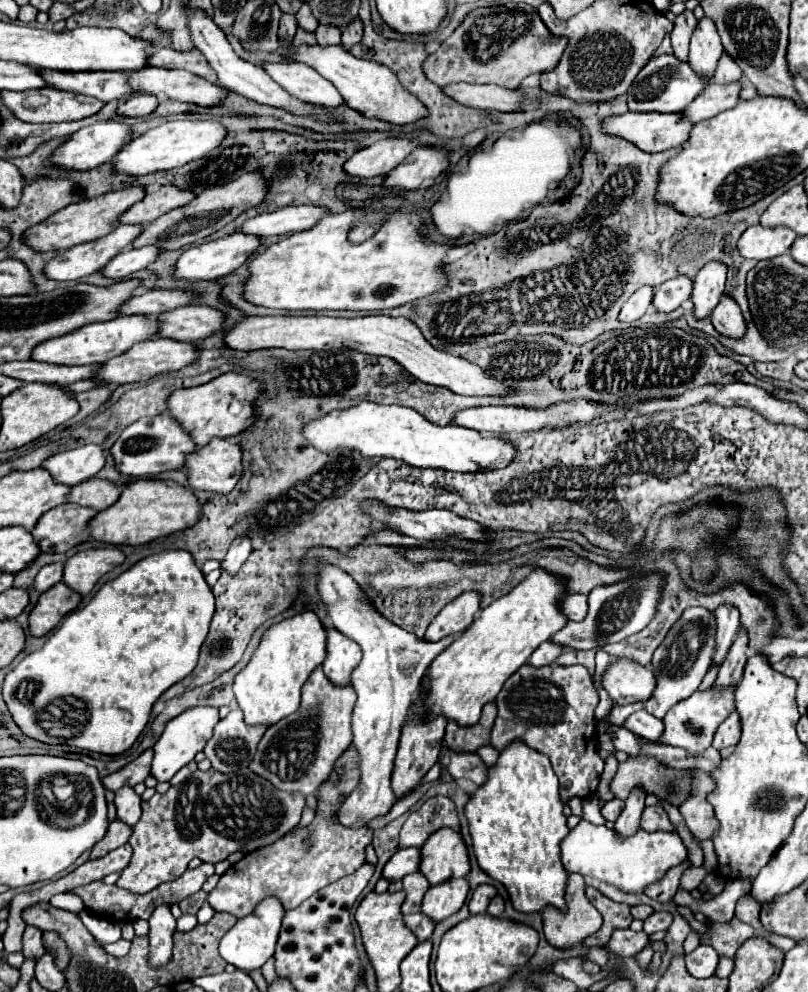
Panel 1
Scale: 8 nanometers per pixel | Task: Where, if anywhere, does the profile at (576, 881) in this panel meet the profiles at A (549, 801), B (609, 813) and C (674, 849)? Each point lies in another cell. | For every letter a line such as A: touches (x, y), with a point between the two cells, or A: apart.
A: touches (563, 898)
B: apart
C: touches (576, 873)

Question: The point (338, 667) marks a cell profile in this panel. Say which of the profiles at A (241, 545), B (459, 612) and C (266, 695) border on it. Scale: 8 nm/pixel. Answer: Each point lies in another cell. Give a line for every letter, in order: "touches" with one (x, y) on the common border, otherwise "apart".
A: apart
B: apart
C: touches (325, 645)

